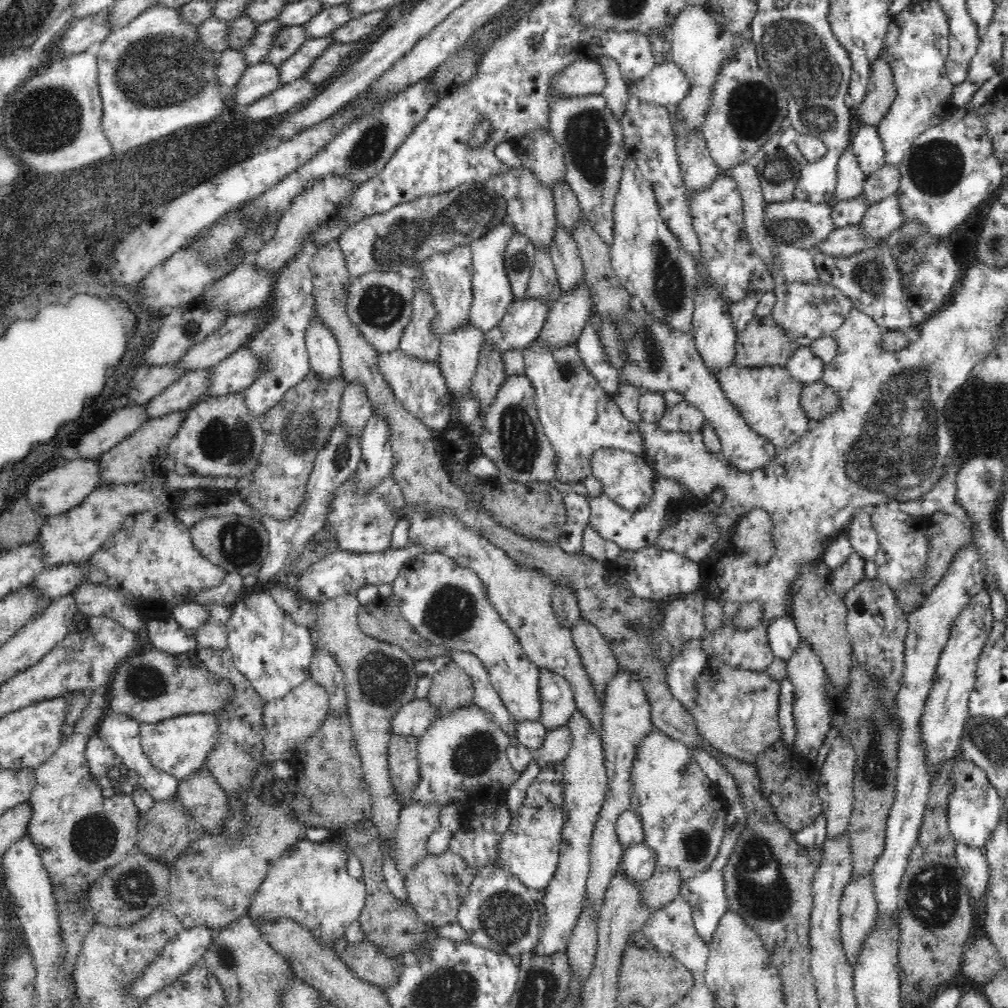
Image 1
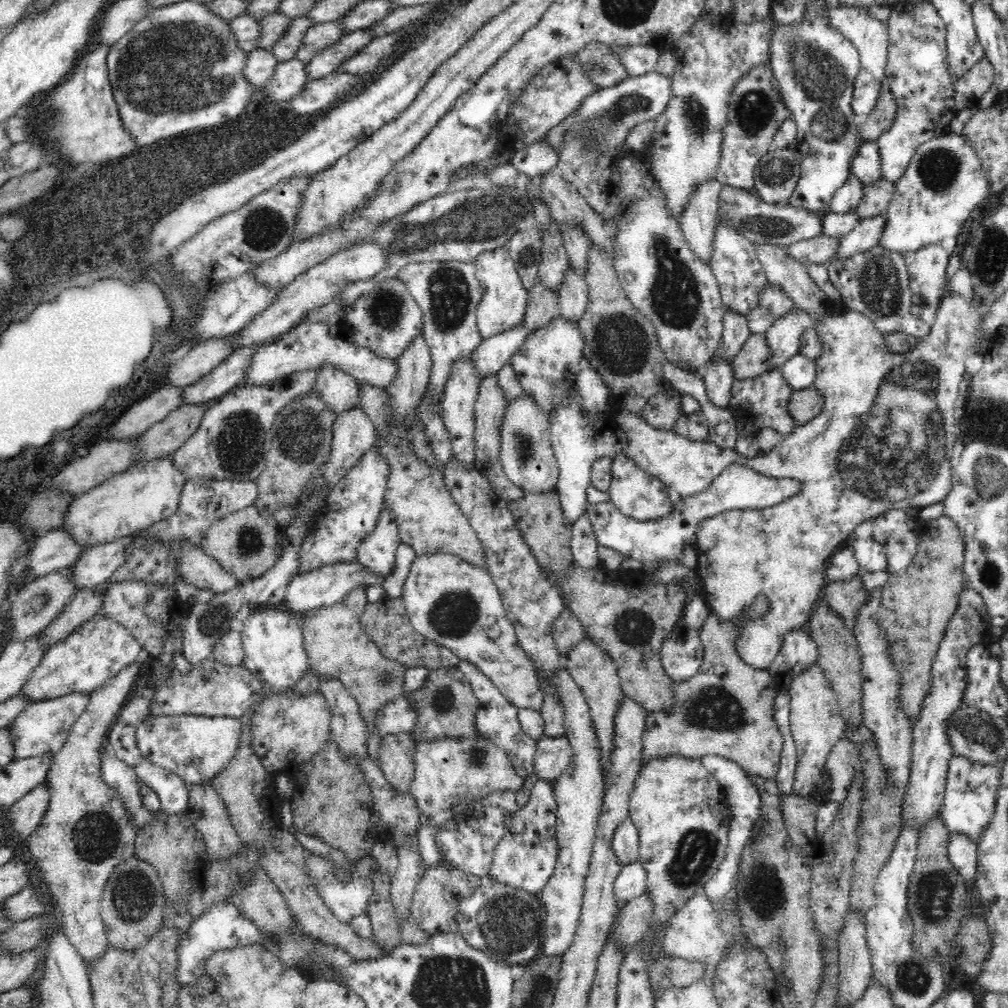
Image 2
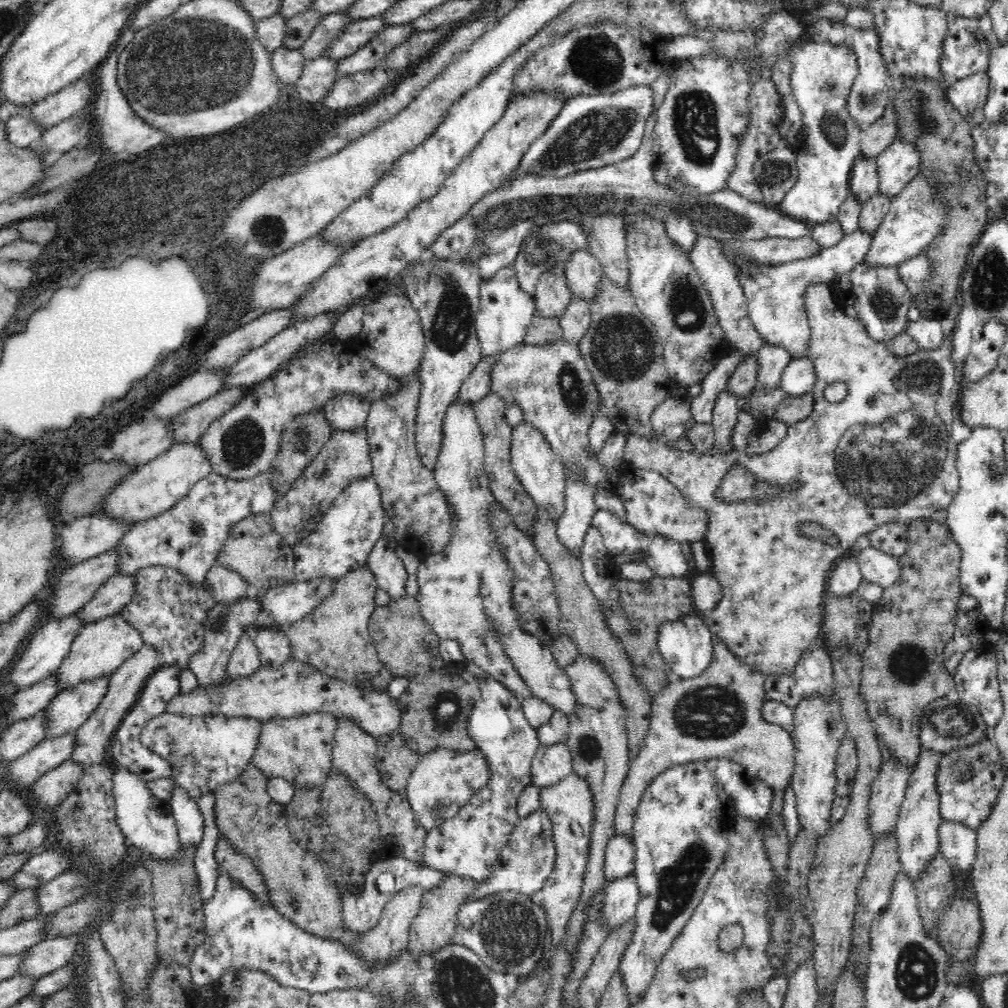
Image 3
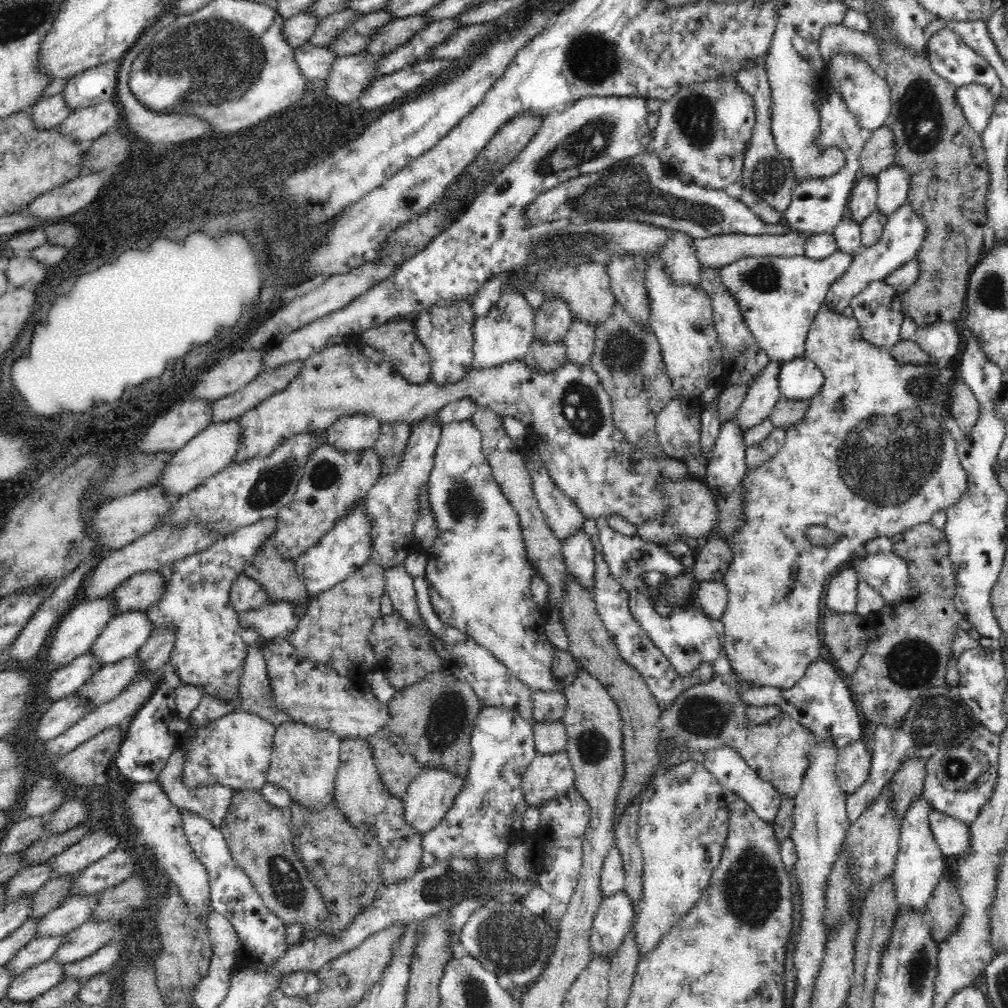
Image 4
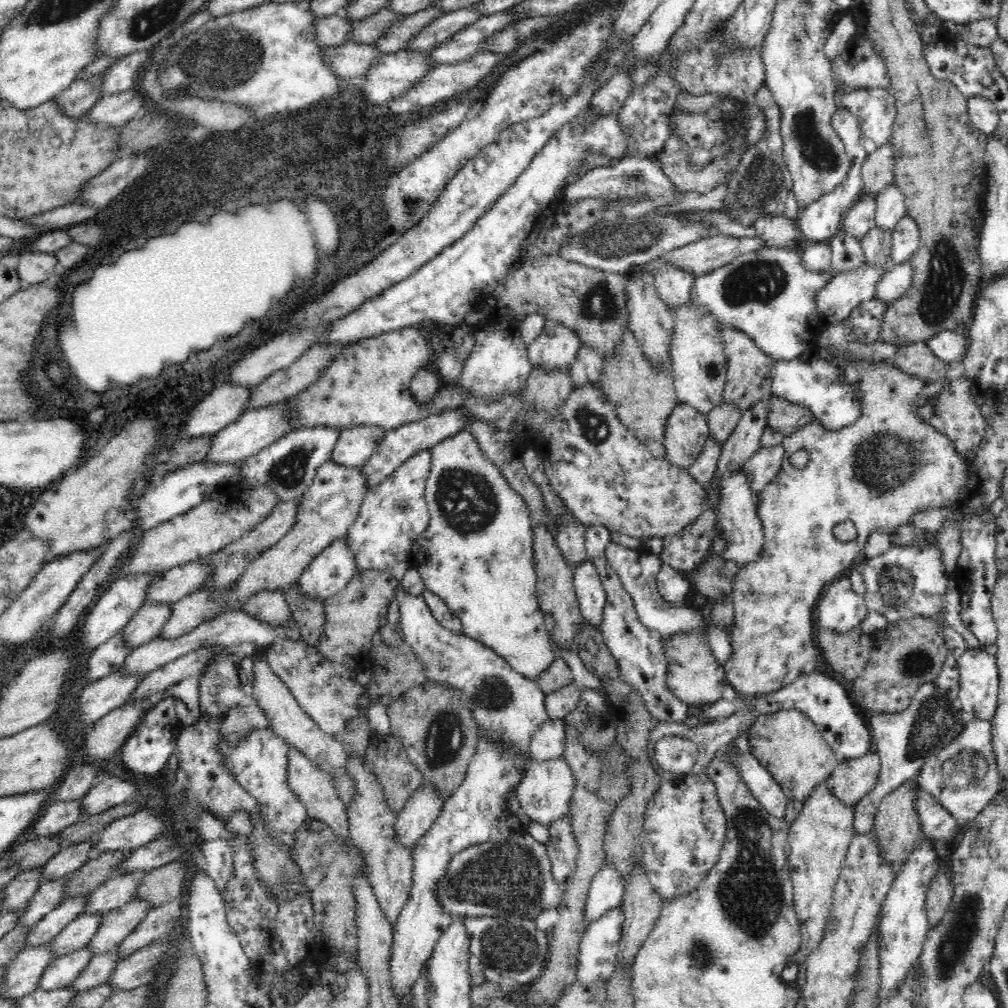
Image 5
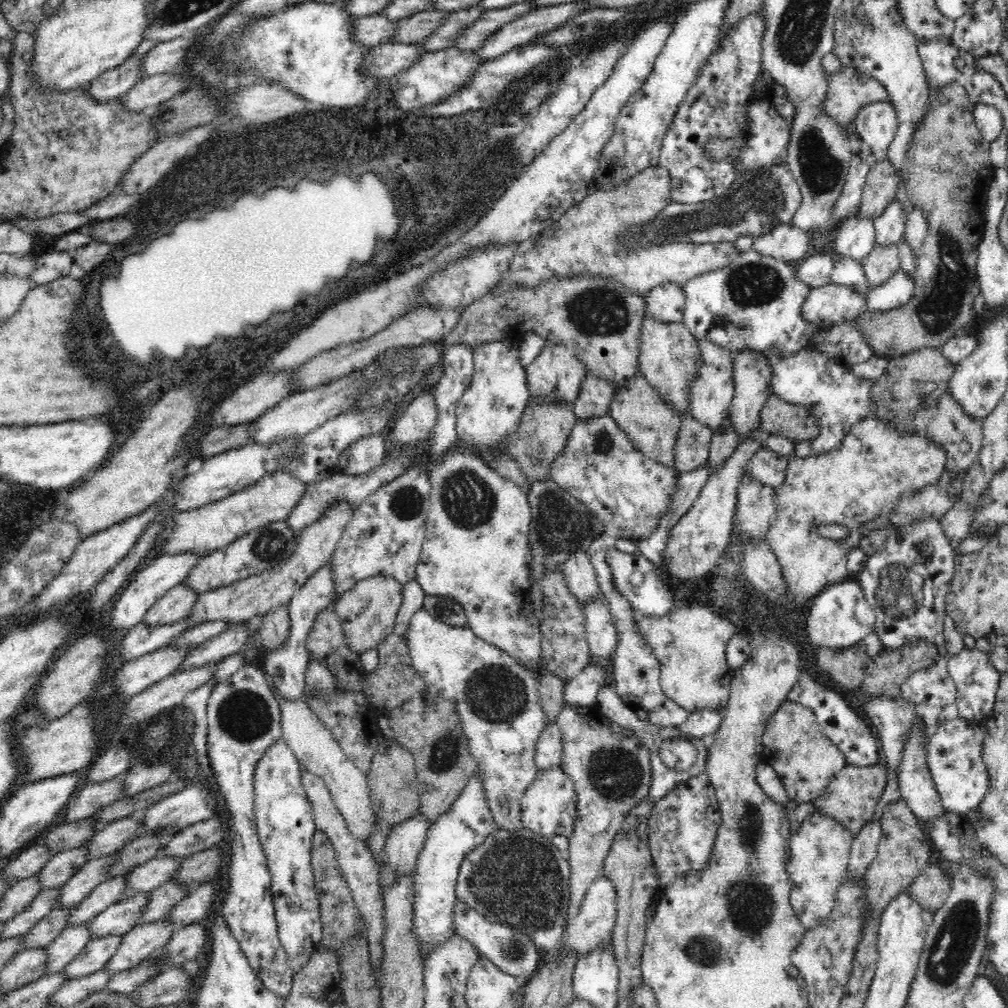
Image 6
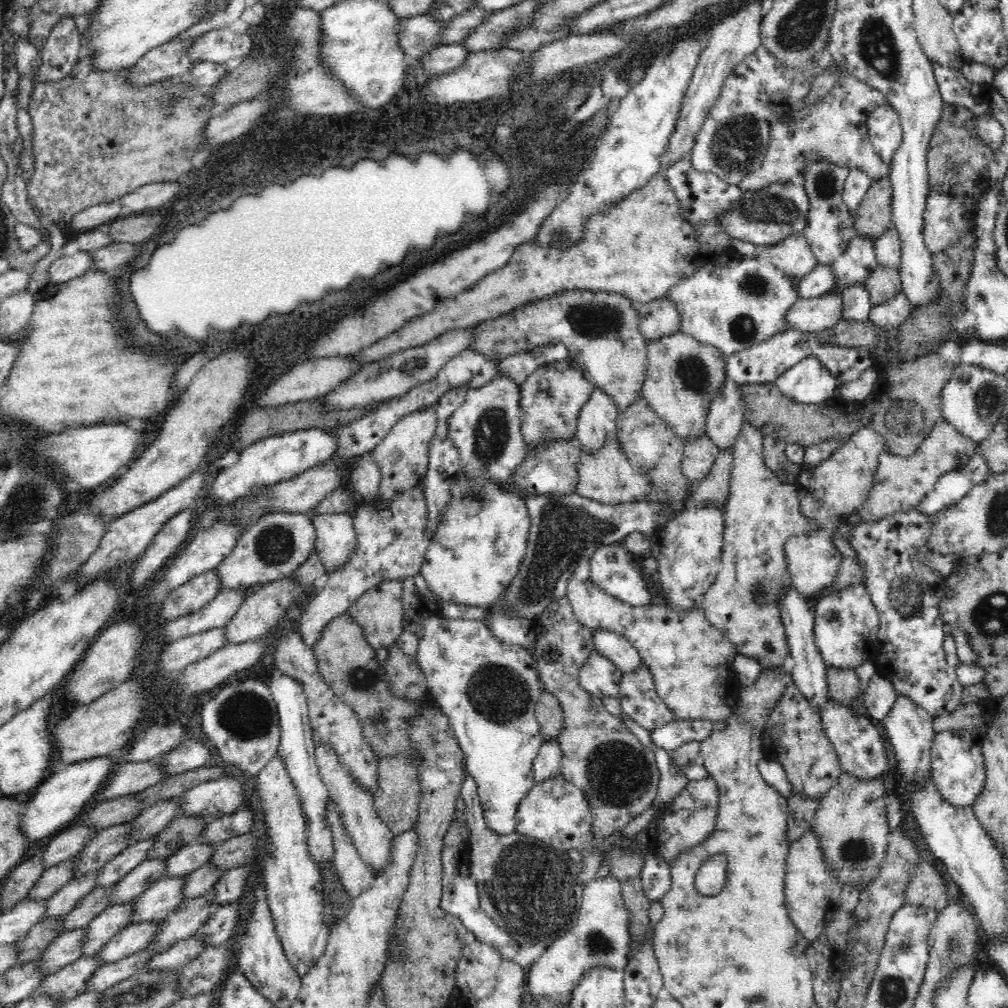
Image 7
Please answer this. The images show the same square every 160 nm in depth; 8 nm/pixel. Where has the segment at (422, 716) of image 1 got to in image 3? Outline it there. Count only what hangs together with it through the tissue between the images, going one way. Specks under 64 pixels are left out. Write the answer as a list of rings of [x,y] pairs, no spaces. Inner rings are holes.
[[[291,657],[282,666],[261,666],[250,676],[228,677],[225,683],[214,688],[198,685],[189,693],[179,692],[166,704],[170,714],[200,716],[225,714],[232,716],[290,718],[310,713],[330,713],[336,720],[357,724],[365,733],[376,738],[398,731],[401,712],[396,699],[386,692],[364,690],[338,678],[322,674],[315,666]]]

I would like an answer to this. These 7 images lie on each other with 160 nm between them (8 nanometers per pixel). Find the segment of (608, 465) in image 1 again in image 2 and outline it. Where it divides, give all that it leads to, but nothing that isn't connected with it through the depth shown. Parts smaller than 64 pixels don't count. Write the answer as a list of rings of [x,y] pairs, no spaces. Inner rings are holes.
[[[619,453],[612,459],[612,482],[609,490],[610,501],[622,514],[639,521],[650,521],[666,516],[673,508],[668,495],[669,489],[658,479],[641,470],[628,455]]]

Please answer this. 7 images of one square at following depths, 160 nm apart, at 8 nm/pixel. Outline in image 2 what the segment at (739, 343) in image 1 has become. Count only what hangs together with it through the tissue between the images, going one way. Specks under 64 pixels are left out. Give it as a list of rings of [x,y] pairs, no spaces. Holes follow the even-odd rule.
[[[751,333],[731,362],[734,378],[744,380],[764,374],[770,369],[770,350],[764,333]]]

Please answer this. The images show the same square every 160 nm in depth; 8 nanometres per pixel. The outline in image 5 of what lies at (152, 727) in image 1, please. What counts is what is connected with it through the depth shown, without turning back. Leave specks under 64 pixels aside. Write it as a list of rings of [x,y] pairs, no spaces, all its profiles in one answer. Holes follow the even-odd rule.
[[[270,727],[252,729],[241,741],[235,745],[219,742],[217,750],[221,762],[227,764],[229,773],[258,801],[258,806],[272,837],[276,837],[288,847],[293,859],[293,844],[296,840],[295,832],[306,820],[309,820],[306,807],[293,795],[292,788],[287,783],[287,764],[289,744],[283,741]]]

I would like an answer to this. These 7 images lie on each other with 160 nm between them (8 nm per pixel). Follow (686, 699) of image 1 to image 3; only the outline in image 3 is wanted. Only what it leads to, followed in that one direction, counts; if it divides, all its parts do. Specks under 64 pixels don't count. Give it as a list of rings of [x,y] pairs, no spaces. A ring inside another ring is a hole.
[[[692,613],[682,619],[664,622],[658,626],[657,647],[674,679],[689,679],[698,676],[708,668],[714,657],[714,634],[707,627],[701,614]]]

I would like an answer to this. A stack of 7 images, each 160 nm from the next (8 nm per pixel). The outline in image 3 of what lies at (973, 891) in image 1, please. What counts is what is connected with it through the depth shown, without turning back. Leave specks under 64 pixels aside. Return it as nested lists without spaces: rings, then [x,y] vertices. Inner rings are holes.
[[[942,821],[938,828],[939,850],[951,866],[970,871],[977,853],[977,831],[959,822]]]

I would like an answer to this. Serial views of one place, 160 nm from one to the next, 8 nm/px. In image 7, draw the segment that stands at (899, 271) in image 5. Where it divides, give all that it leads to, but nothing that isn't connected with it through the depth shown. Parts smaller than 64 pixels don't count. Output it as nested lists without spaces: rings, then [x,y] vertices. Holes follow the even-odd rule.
[[[902,292],[898,293],[894,299],[874,305],[869,319],[878,329],[884,331],[880,337],[885,340],[890,333],[897,333],[897,326],[901,325],[912,311],[912,305],[908,303],[905,293]]]

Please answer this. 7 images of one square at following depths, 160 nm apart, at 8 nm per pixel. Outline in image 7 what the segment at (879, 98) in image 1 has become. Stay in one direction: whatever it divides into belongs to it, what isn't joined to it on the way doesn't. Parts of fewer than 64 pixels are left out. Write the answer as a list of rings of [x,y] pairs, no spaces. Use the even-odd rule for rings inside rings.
[[[889,176],[874,179],[854,213],[854,227],[859,235],[870,237],[872,242],[883,235],[892,222],[893,188]]]

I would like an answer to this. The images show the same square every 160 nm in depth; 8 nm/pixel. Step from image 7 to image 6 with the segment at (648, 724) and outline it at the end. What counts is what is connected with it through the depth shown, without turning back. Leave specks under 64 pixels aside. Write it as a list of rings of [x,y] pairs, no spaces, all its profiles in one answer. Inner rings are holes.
[[[602,535],[592,538],[588,556],[591,558],[591,564],[595,568],[596,578],[598,579],[604,601],[609,605],[609,611],[612,615],[617,633],[619,634],[619,643],[613,656],[613,679],[617,685],[617,694],[622,702],[628,705],[640,720],[648,719],[648,722],[660,726],[672,725],[678,727],[688,718],[689,712],[676,704],[674,700],[668,698],[663,692],[660,684],[660,661],[656,655],[652,654],[650,645],[636,633],[636,623],[634,623],[635,611],[630,605],[630,601],[624,596],[620,596],[620,591],[614,585],[614,577],[610,571],[610,565],[606,563],[606,554],[608,546],[604,542]]]

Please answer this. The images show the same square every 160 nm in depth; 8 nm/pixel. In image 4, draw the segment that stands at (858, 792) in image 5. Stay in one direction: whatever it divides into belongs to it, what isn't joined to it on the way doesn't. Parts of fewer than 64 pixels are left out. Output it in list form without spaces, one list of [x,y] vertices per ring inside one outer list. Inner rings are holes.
[[[863,738],[851,742],[838,751],[835,764],[836,778],[846,794],[852,794],[867,781],[872,766],[872,751],[866,746]]]

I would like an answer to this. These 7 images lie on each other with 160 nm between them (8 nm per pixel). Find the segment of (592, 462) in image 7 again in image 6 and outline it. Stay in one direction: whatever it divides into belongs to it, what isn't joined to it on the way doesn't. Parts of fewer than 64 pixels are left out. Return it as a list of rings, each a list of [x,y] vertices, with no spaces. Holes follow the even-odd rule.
[[[606,412],[592,420],[577,420],[564,452],[554,461],[554,466],[550,466],[550,479],[576,500],[583,502],[587,510],[602,523],[605,534],[639,541],[652,534],[660,518],[668,512],[679,473],[641,454],[618,427],[610,412]]]

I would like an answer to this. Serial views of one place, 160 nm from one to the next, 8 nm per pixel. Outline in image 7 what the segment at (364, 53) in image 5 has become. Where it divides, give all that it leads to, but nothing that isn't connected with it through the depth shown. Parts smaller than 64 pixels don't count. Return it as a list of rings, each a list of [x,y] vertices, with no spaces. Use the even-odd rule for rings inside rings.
[[[461,44],[438,45],[430,51],[430,54],[420,57],[417,61],[426,73],[439,74],[459,69],[469,56],[469,50]]]

